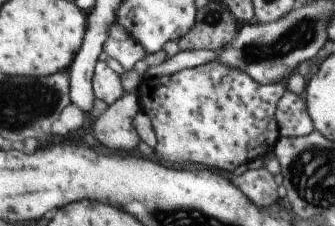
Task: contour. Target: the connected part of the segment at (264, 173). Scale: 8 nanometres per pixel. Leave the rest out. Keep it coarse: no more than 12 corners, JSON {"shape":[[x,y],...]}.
{"shape":[[261,160],[230,182],[255,205],[277,201]]}

